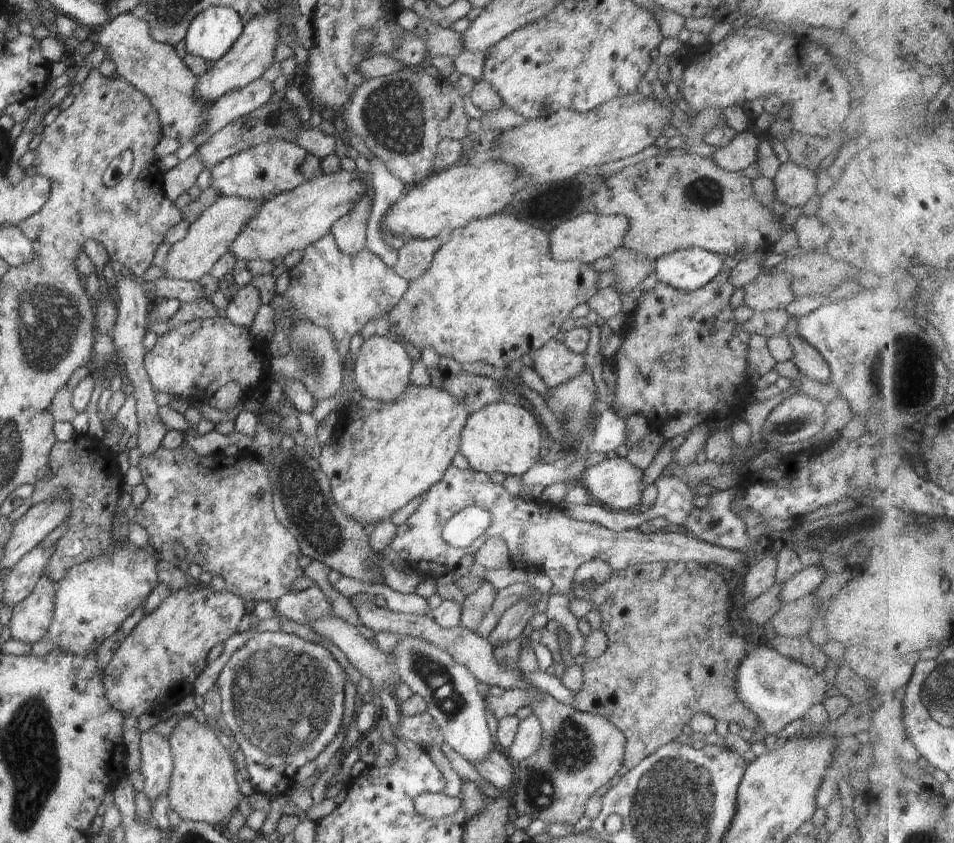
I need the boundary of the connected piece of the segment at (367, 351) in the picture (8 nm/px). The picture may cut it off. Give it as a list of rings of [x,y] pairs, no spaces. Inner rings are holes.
[[[372,335],[362,343],[356,356],[353,378],[364,397],[373,401],[392,402],[401,397],[410,384],[408,378],[412,363],[412,359],[398,341],[390,336]]]

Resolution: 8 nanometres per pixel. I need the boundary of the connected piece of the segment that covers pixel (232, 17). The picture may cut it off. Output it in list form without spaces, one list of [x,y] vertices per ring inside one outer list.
[[[210,7],[202,11],[188,27],[186,52],[215,63],[238,40],[243,25],[240,15],[232,7]]]

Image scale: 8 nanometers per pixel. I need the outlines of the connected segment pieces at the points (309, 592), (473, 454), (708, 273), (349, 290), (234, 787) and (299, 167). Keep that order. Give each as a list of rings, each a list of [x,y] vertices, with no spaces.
[[[309,587],[303,591],[290,591],[274,604],[281,616],[298,624],[310,625],[320,617],[332,615],[332,607],[320,587]]]
[[[497,402],[473,412],[461,430],[461,452],[469,467],[489,475],[499,472],[506,476],[523,475],[541,462],[541,428],[533,414],[514,403]]]
[[[700,247],[660,255],[653,272],[660,282],[683,291],[693,291],[712,282],[722,272],[722,256]]]
[[[330,233],[306,246],[302,261],[288,272],[290,286],[284,294],[289,302],[287,307],[292,307],[299,319],[304,317],[327,328],[342,362],[350,352],[350,338],[361,332],[369,320],[389,313],[400,302],[409,285],[370,250],[364,249],[354,256],[340,252]]]
[[[184,714],[180,717],[169,737],[169,747],[173,756],[173,769],[167,790],[169,806],[174,810],[174,814],[178,814],[183,820],[214,826],[234,812],[244,797],[238,787],[240,783],[238,771],[234,768],[234,761],[216,737],[214,730],[206,725],[199,714],[192,716]]]
[[[270,139],[246,150],[234,153],[222,162],[213,166],[211,172],[211,186],[220,195],[237,196],[244,200],[258,197],[268,200],[273,196],[294,190],[302,183],[324,174],[321,169],[321,160],[298,146],[296,142],[284,139]]]

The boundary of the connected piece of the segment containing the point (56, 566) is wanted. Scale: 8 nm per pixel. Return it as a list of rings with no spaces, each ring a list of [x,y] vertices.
[[[76,432],[66,442],[55,441],[49,454],[48,466],[48,478],[40,479],[33,486],[33,493],[29,498],[32,505],[46,499],[57,499],[66,488],[77,494],[77,501],[66,518],[67,531],[55,542],[44,572],[54,582],[58,582],[74,565],[91,561],[113,546],[112,517],[123,492],[121,485],[124,477],[119,471],[117,455],[102,440]]]

